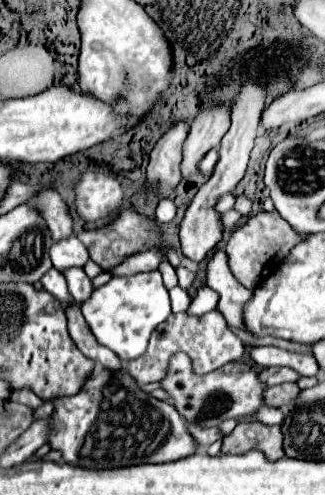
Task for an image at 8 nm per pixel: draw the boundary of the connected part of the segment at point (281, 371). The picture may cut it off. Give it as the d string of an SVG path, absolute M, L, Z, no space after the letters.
M268 367L268 369L264 369L264 371L260 373L260 379L262 379L268 387L272 387L272 385L278 385L278 383L296 381L296 379L300 379L300 375L298 375L294 369L290 369L290 367Z

